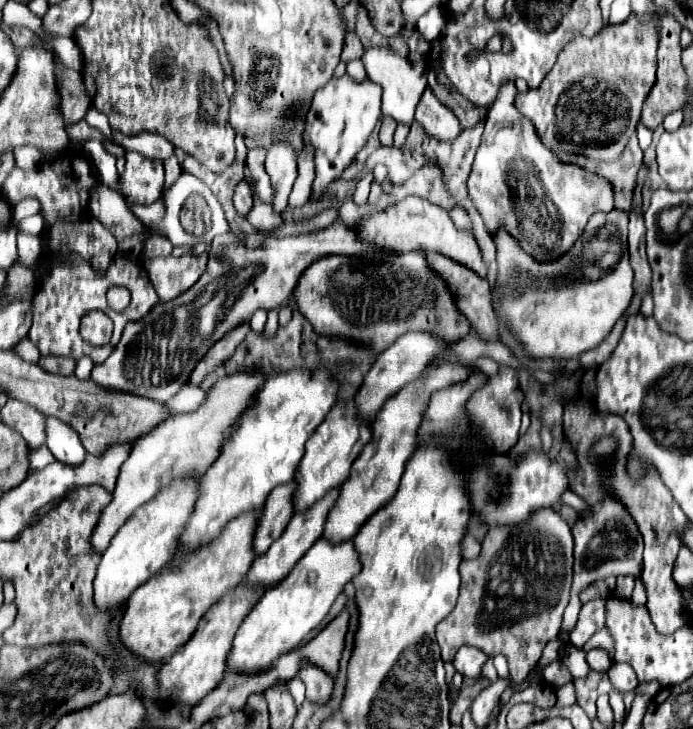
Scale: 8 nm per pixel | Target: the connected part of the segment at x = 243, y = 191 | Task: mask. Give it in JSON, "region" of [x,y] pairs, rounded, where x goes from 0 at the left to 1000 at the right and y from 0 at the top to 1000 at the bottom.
{"region":[[[351,243],[342,254],[339,254],[339,265],[336,265],[336,281],[348,295],[356,295],[356,289],[365,281],[365,265],[362,257],[356,251],[356,243]]]}

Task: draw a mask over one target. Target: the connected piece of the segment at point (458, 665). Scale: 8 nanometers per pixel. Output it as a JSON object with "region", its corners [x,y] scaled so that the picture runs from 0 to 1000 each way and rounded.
{"region":[[[668,885],[657,904],[654,904],[654,912],[662,923],[668,923],[671,929],[691,929],[694,926],[694,918],[703,907],[703,898],[688,890],[688,888],[677,888],[677,885]]]}

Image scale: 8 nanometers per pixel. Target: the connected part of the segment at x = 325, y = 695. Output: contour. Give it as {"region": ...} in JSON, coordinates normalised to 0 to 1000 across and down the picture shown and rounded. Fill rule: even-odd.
{"region":[[[437,904],[434,918],[431,918],[431,929],[437,931],[437,937],[443,942],[443,959],[457,962],[457,964],[475,959],[478,945],[481,945],[481,931],[475,929],[475,923],[469,923],[457,912]]]}

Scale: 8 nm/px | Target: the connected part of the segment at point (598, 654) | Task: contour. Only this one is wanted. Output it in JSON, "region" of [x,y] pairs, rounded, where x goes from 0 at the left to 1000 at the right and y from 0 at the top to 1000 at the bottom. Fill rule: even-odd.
{"region":[[[854,890],[846,898],[846,907],[851,915],[861,922],[874,922],[882,915],[877,897],[870,890]]]}

